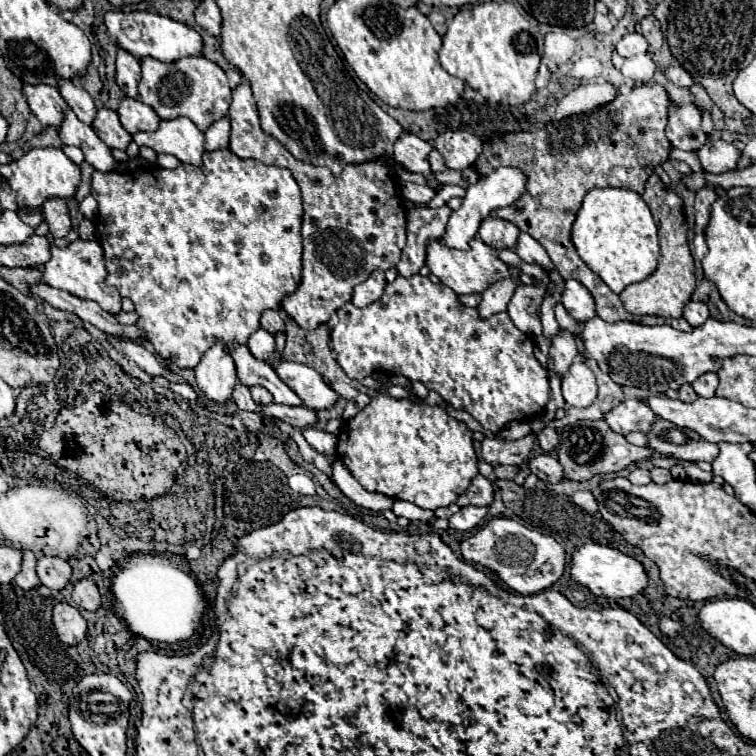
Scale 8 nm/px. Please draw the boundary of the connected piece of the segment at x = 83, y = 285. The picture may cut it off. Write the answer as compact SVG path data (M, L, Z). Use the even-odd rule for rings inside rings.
M75 240L65 248L51 246L51 258L39 268L41 270L41 280L45 284L51 284L53 288L61 288L71 292L73 296L95 300L103 310L117 314L121 312L121 296L115 292L115 288L105 284L107 268L103 260L103 248L99 248L99 242L87 242L87 240Z

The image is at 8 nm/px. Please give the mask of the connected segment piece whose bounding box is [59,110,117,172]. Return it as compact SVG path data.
M71 110L65 112L65 120L59 128L63 144L77 146L83 150L85 160L97 170L97 172L111 172L117 162L111 156L109 146L95 134L95 130L87 124L83 124Z

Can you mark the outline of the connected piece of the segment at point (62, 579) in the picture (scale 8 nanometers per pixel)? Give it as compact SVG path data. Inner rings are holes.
M43 556L39 558L39 564L37 564L37 576L41 578L43 586L51 590L63 590L71 578L71 566L61 558Z

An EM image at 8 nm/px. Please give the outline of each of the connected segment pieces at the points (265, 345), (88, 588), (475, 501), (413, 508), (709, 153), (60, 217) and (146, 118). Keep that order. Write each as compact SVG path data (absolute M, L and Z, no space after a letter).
M259 328L247 342L247 348L249 352L257 358L257 360L263 360L267 362L271 358L271 354L275 352L275 338L273 334L269 334L267 330Z
M79 580L73 588L73 602L79 608L95 612L101 606L101 596L93 580Z
M477 474L473 480L471 480L471 486L457 498L457 504L463 508L463 506L489 506L493 502L493 484Z
M395 500L392 511L397 517L405 517L410 521L429 522L435 517L432 510L419 508L415 504L403 500Z
M709 138L697 150L697 156L699 156L701 166L703 166L705 172L723 174L723 172L727 172L731 168L737 168L741 152L733 144L729 144L725 140L713 140L713 138Z
M51 198L43 204L43 218L49 224L49 232L53 238L63 238L71 230L69 208L61 198Z
M123 98L119 108L117 108L117 114L119 114L119 120L121 120L121 126L129 132L129 134L135 134L135 132L141 132L141 130L155 130L159 126L159 116L155 114L155 110L139 100L131 100L131 98Z

